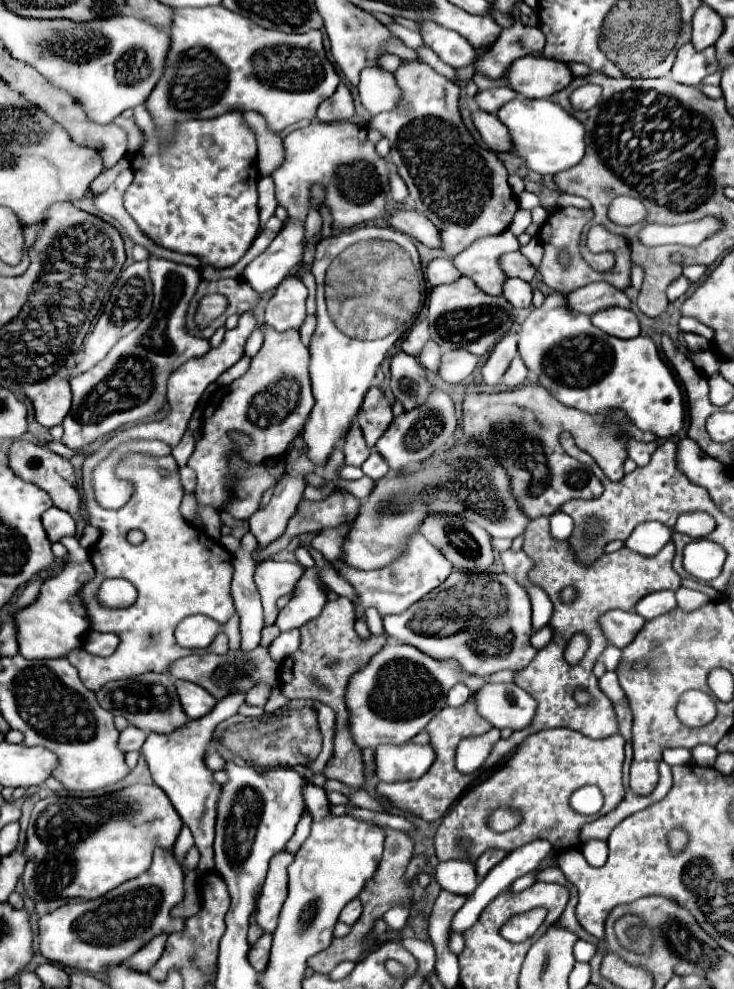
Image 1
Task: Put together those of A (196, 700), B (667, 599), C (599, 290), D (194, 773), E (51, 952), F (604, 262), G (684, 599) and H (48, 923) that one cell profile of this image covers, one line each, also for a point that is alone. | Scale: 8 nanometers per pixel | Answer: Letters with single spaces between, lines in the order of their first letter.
A
B
C
D
E H
F
G

